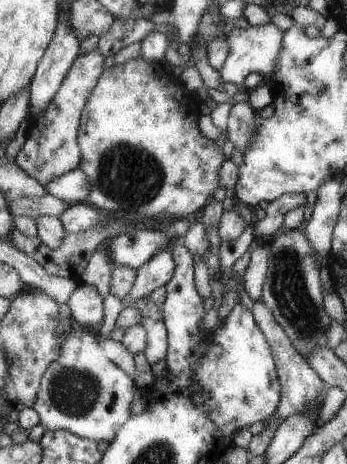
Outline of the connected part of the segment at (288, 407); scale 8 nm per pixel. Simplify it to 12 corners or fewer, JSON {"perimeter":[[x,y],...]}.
{"perimeter":[[264,306],[250,311],[279,373],[276,415],[304,413],[327,386]]}

